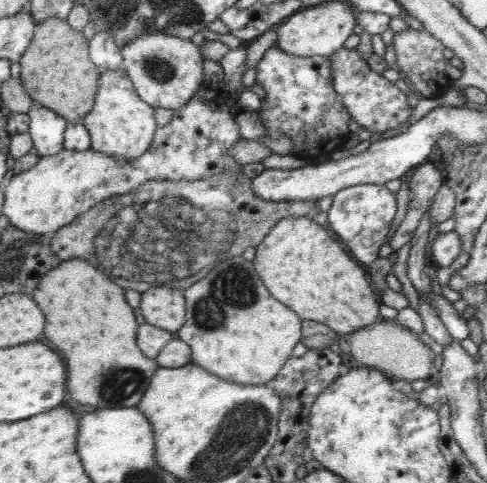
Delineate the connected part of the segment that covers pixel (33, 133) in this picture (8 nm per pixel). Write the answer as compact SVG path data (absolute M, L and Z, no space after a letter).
M41 106L39 110L29 110L29 136L37 154L53 156L64 149L64 132L68 121L53 110Z

